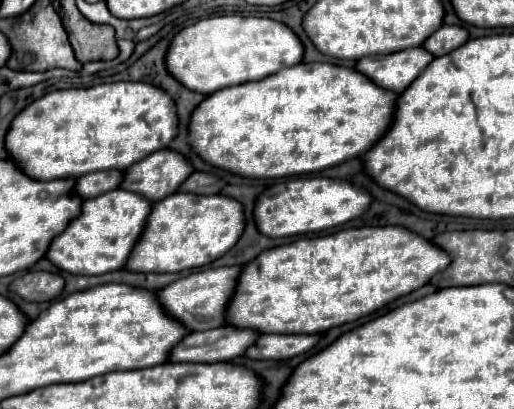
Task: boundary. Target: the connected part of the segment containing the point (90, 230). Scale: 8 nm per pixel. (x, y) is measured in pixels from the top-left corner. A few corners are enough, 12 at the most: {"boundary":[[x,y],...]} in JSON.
{"boundary":[[84,201],[44,257],[72,275],[124,267],[150,201]]}

